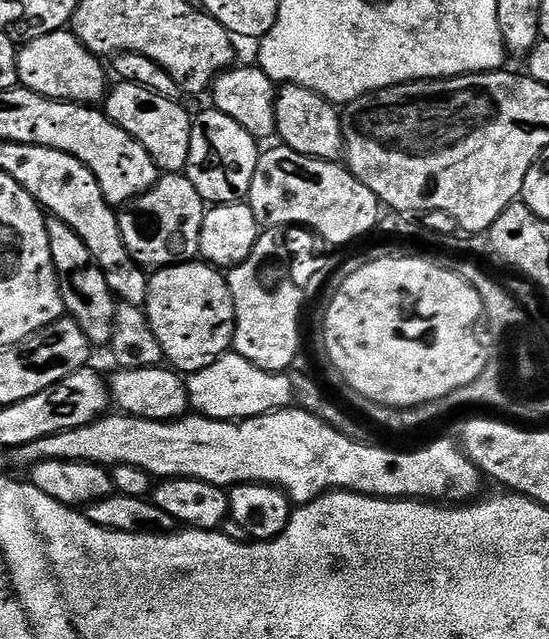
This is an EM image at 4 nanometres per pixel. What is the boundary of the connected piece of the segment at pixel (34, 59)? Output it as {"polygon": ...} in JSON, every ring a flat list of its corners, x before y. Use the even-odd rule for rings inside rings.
{"polygon":[[67,29,22,44,19,47,17,69,19,82,27,90,46,99,60,99,63,103,99,105,104,102,109,90,109,71,104,60]]}

